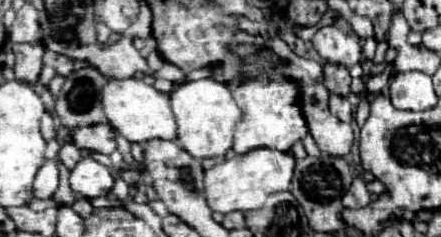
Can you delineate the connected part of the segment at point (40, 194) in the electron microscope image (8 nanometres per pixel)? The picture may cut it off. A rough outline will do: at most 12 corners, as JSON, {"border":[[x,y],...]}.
{"border":[[44,161],[34,197],[48,201],[58,189],[56,161]]}

